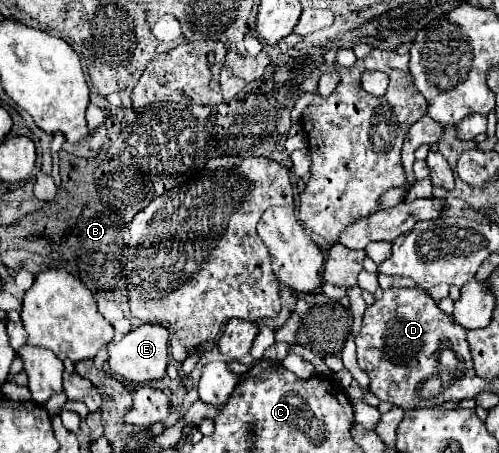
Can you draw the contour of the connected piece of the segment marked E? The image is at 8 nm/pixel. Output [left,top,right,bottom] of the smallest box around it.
[109,323,169,383]

